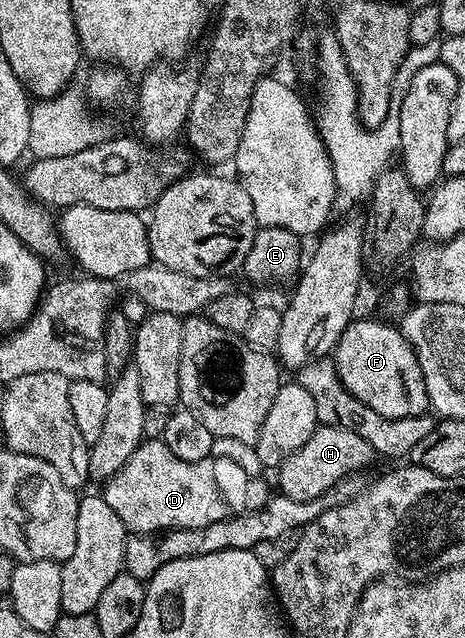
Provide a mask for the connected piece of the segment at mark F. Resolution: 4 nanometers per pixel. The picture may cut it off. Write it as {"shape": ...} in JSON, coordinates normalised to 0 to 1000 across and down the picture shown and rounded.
{"shape":[[[763,498],[738,517],[720,547],[725,585],[742,610],[781,636],[798,636],[824,655],[912,652],[927,635],[910,580],[892,549],[875,536],[860,513],[817,508],[811,502]]]}

